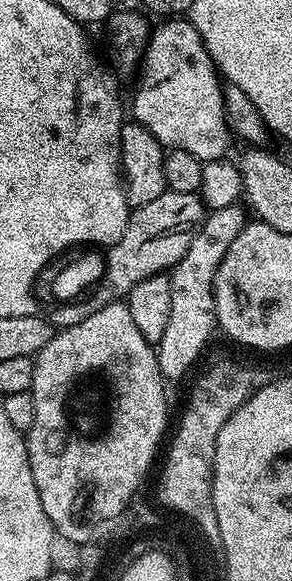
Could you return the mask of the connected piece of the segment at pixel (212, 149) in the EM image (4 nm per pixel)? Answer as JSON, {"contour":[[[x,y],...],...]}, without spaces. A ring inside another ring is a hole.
{"contour":[[[167,17],[159,28],[152,30],[141,54],[141,66],[138,68],[139,88],[135,91],[135,100],[129,103],[129,111],[134,122],[140,123],[164,149],[185,149],[193,157],[202,159],[222,159],[228,154],[227,146],[233,143],[231,130],[225,121],[223,104],[223,83],[221,76],[205,49],[197,29],[187,17]]]}

